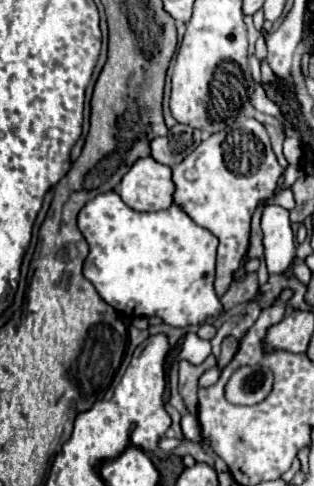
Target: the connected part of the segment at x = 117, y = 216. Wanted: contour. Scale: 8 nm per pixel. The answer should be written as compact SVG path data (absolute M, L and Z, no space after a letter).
M105 192L81 208L77 226L89 244L83 276L117 312L159 316L169 326L201 324L221 314L213 288L217 238L197 226L177 204L159 212L135 212L117 192Z

